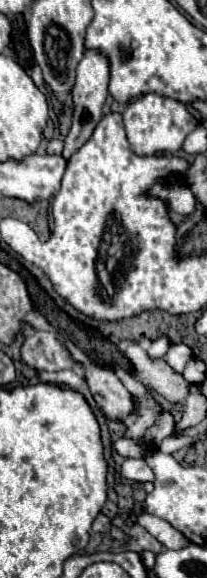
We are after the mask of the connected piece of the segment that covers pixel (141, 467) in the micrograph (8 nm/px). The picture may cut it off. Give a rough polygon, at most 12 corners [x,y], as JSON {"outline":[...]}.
{"outline":[[128,458],[122,476],[141,483],[153,482],[153,471],[143,458]]}

